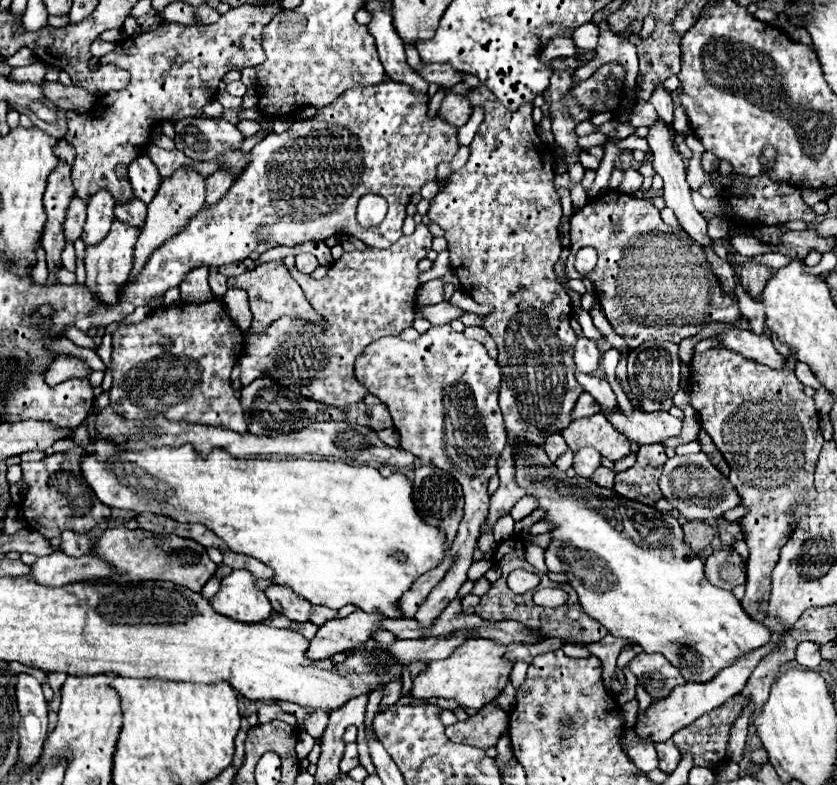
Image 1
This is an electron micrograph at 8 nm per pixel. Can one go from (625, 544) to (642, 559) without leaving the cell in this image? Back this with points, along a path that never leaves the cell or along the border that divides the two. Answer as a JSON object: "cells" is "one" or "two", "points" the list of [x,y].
{"cells":"one","points":[[635,553]]}

